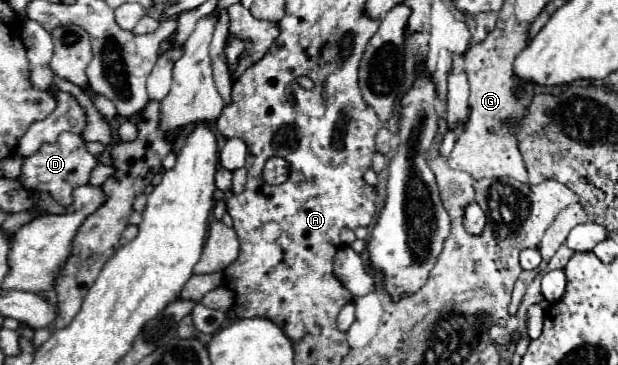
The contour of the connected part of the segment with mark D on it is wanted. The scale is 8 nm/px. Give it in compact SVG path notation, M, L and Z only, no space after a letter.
M62 132L54 144L42 144L38 152L24 158L22 174L18 180L28 192L48 192L58 204L70 206L74 188L88 184L96 166L98 158L86 150L84 138L74 132Z

